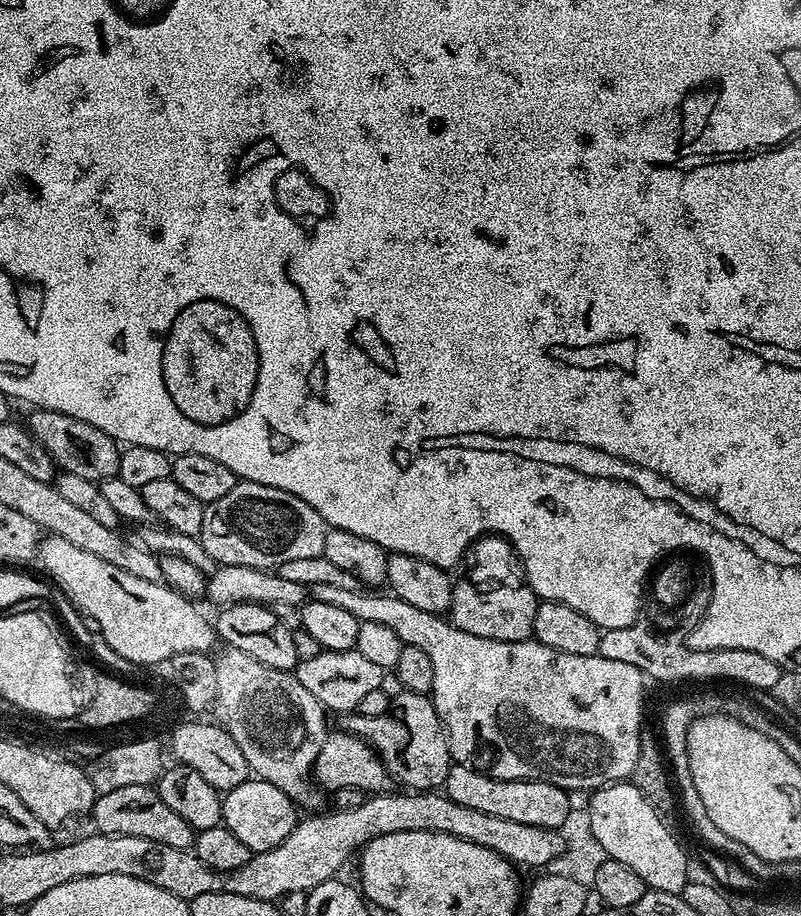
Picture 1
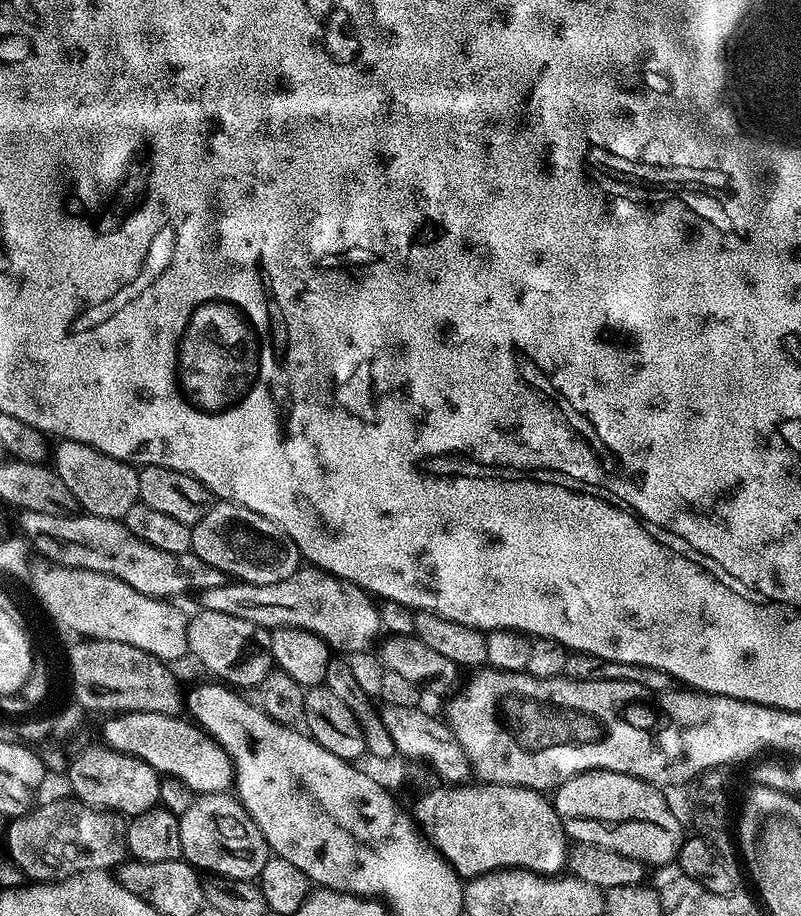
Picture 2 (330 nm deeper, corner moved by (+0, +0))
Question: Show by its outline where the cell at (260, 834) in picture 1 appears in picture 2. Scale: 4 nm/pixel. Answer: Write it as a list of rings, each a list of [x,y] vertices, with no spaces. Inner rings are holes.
[[[206,792],[195,797],[185,813],[179,815],[183,859],[208,874],[255,881],[266,866],[270,849],[260,827],[235,795]],[[205,868],[205,869],[204,869]]]

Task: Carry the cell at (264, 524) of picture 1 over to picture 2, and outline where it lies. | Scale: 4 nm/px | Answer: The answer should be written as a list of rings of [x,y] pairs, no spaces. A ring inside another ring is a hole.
[[[232,500],[213,503],[210,514],[191,525],[191,530],[192,553],[237,581],[246,584],[282,582],[302,567],[302,557],[294,538],[290,538],[278,522],[270,522],[270,518],[254,514],[254,510],[246,510],[244,504]]]

